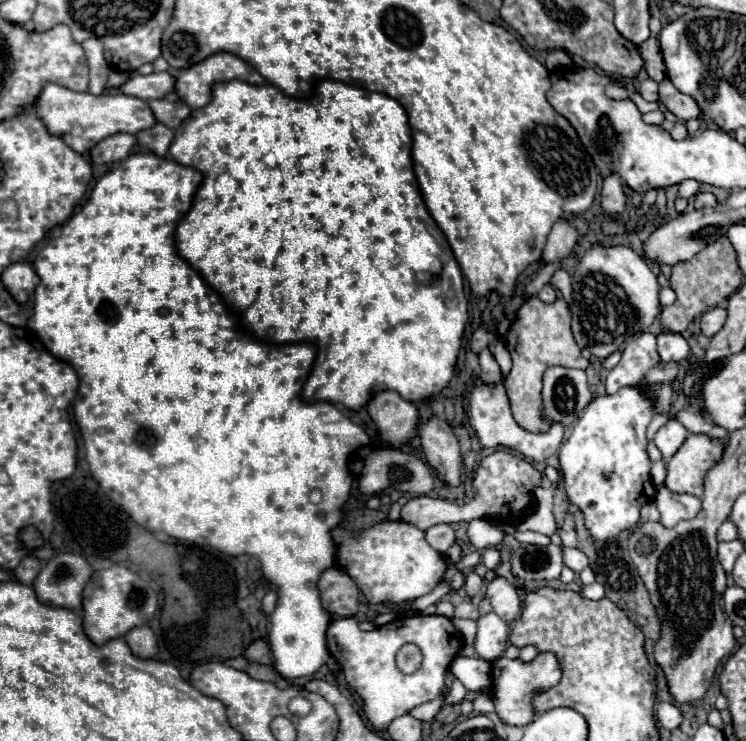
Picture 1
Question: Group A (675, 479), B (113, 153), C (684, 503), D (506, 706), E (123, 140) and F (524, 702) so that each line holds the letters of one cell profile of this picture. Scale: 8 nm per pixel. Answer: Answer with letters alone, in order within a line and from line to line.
A
B E
C
D F

